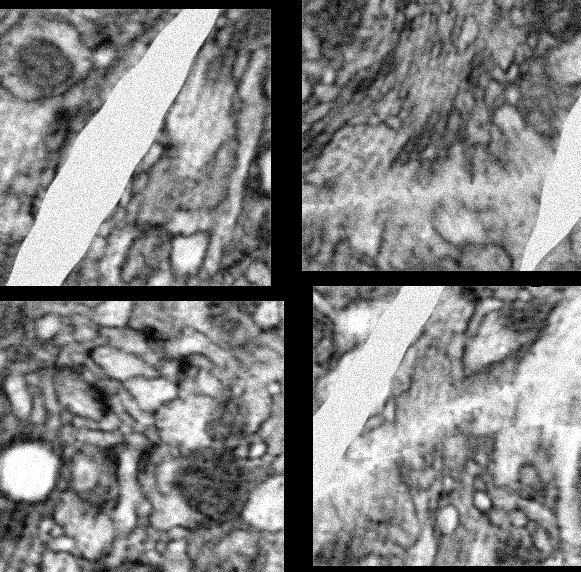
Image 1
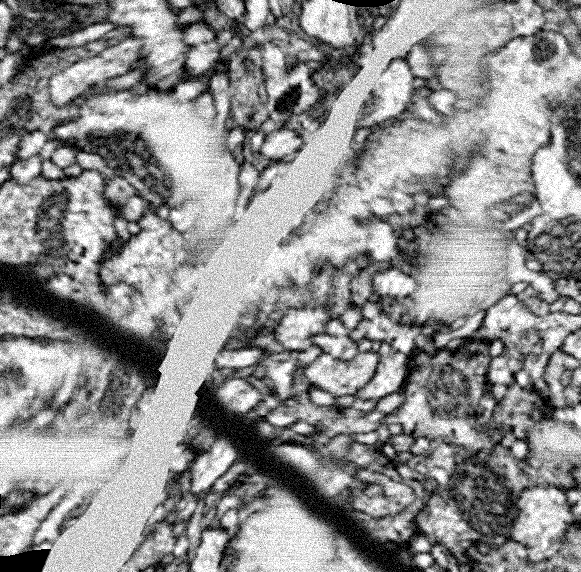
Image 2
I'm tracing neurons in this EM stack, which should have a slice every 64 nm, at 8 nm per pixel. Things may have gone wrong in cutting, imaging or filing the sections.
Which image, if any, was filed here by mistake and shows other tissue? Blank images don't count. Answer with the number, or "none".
none

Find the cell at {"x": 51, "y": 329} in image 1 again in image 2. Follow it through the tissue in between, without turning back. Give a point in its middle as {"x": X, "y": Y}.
{"x": 295, "y": 331}

